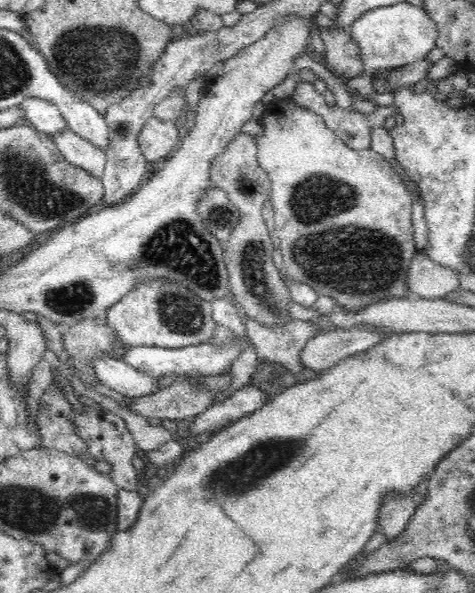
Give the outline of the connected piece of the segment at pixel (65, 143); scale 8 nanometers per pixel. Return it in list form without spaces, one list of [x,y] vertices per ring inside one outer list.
[[[67,128],[63,133],[51,137],[59,147],[61,155],[71,164],[90,172],[101,179],[105,172],[106,151]]]

